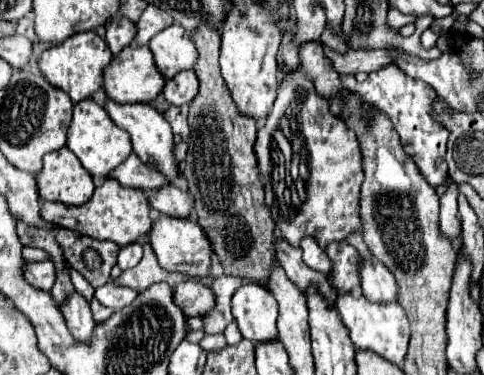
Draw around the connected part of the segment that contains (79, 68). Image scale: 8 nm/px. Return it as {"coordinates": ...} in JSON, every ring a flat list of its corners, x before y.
{"coordinates":[[88,31,88,33,76,33,70,39,66,39,64,43,46,49,40,57,40,69,54,87,60,87,62,91,66,91,70,95,70,99,74,103,78,103,78,101,90,97,94,91,102,89,104,69,112,63,112,59,114,59,114,55,112,55,108,43,98,33]]}

